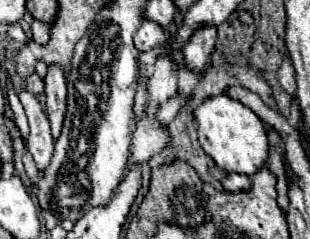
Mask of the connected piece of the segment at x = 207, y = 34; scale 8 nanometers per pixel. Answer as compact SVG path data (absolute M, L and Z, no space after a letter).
M200 26L192 32L188 42L184 44L184 60L186 66L194 72L204 72L210 60L210 52L214 50L216 26Z

